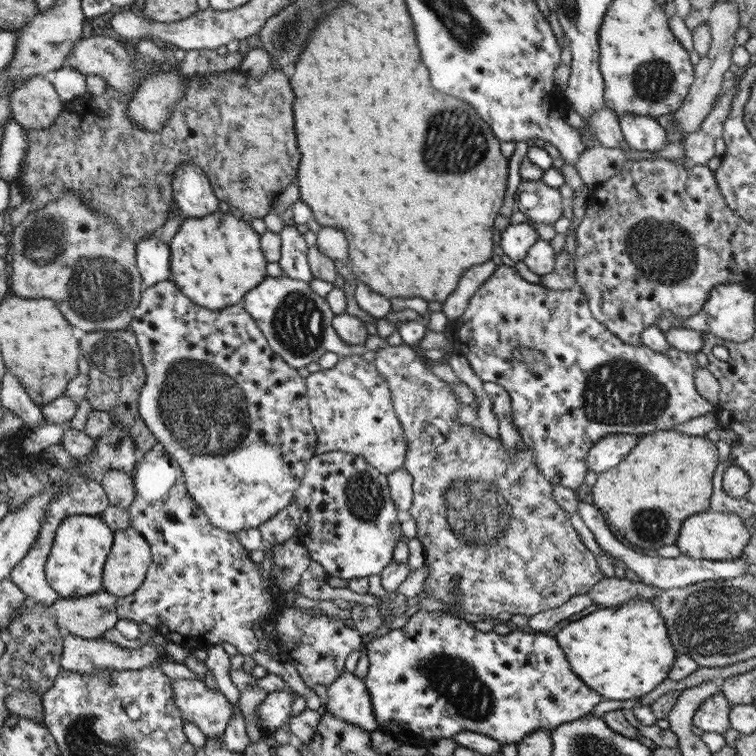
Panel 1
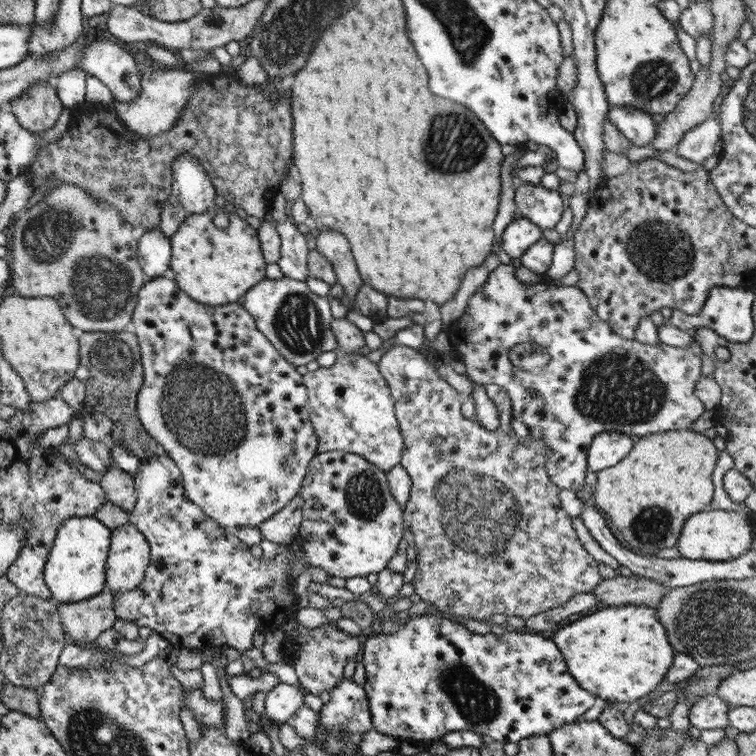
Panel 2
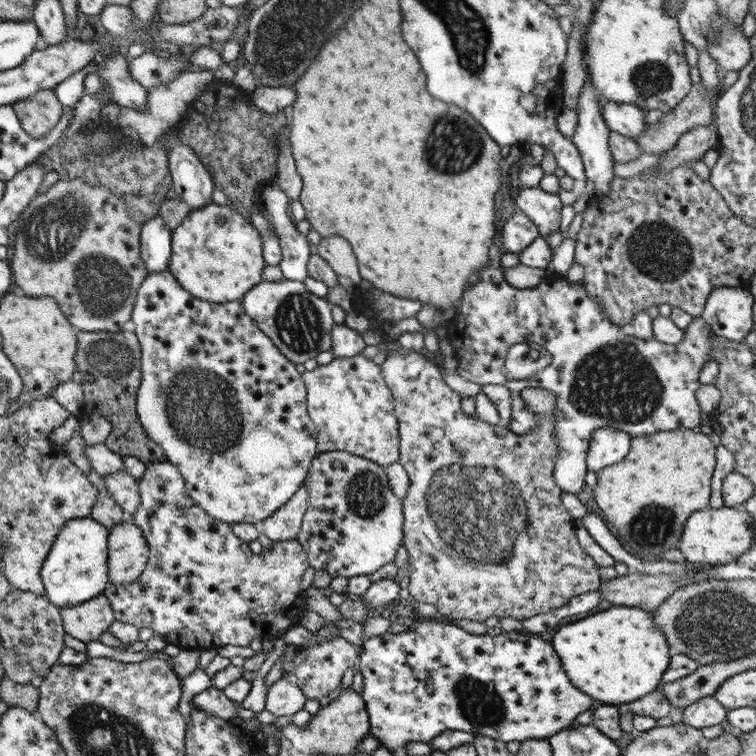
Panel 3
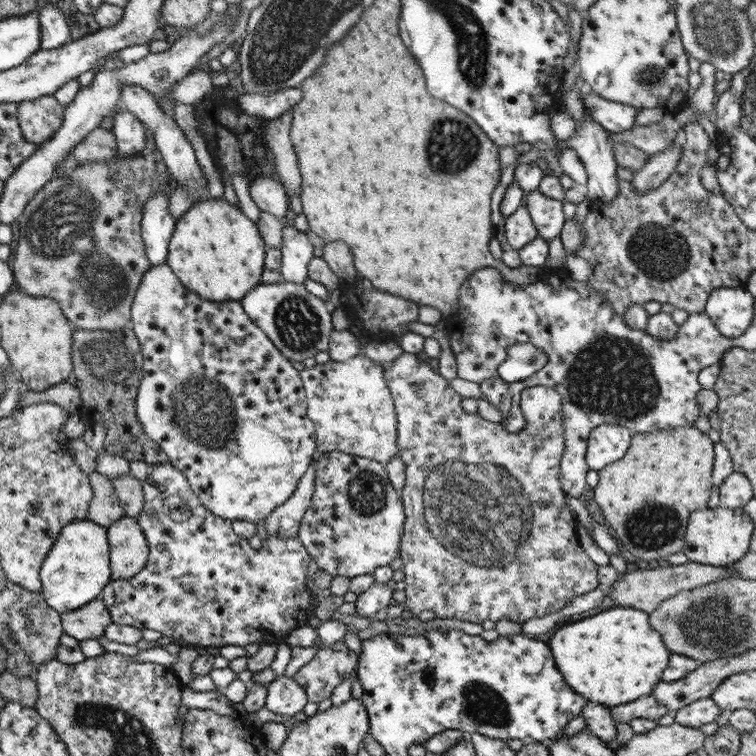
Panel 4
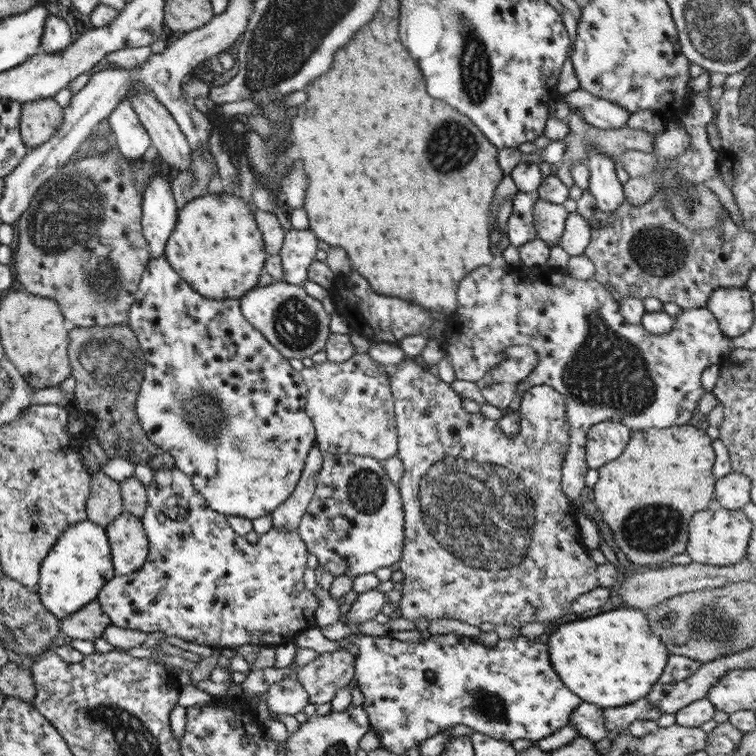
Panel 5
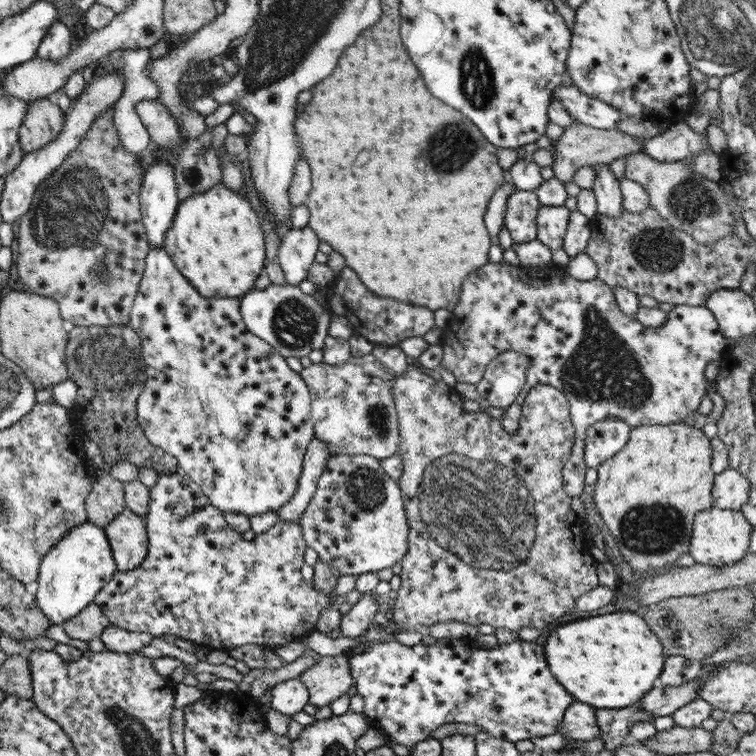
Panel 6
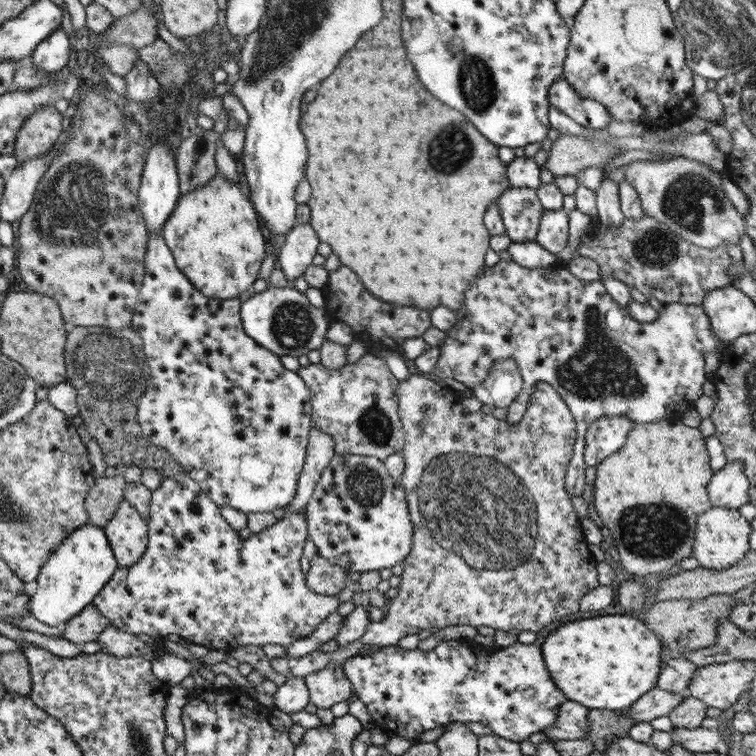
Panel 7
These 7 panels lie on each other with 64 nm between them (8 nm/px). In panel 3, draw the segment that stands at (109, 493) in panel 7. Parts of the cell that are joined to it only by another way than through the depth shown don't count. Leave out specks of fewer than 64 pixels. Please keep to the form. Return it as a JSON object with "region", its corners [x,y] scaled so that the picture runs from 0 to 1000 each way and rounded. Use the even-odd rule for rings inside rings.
{"region":[[[122,623],[114,627],[119,638],[130,644],[130,661],[122,669],[119,684],[138,694],[142,700],[153,696],[153,693],[161,693],[167,688],[168,681],[161,675],[161,671],[153,667],[153,661],[143,653],[139,631]]]}

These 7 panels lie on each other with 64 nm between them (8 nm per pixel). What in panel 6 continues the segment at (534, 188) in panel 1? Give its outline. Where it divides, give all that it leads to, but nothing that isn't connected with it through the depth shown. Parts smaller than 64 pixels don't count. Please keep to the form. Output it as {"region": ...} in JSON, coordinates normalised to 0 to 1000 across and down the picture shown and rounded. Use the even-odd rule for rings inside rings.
{"region":[[[716,270],[712,276],[710,316],[730,332],[742,328],[746,321],[754,282],[755,278],[746,271],[734,274]]]}

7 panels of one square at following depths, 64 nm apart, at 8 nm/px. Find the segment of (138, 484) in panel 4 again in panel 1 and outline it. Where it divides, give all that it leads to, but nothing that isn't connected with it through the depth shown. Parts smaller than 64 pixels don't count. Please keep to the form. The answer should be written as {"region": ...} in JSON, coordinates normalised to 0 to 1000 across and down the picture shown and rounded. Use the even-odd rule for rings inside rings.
{"region":[[[143,622],[131,635],[146,668],[168,673],[177,663],[180,651],[173,626]]]}

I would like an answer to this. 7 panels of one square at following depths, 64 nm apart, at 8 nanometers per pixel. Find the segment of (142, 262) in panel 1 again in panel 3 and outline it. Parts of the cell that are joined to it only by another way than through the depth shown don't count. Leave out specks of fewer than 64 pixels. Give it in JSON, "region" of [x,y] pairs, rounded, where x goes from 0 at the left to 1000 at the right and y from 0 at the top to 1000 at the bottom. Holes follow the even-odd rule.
{"region":[[[212,280],[187,299],[185,336],[197,361],[222,356],[226,312],[225,302],[217,296],[217,286]]]}

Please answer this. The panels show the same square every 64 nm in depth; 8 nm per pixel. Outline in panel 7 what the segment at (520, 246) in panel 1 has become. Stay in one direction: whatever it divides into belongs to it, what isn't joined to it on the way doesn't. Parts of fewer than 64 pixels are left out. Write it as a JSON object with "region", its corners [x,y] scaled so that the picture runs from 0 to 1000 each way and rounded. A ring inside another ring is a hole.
{"region":[[[672,249],[660,259],[657,272],[677,321],[709,317],[720,279],[709,249]]]}

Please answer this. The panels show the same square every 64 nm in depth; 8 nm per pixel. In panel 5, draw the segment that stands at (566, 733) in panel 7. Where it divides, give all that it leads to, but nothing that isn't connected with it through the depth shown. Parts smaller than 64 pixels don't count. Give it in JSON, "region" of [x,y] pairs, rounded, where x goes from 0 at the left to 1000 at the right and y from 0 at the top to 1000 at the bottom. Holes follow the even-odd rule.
{"region":[[[767,929],[765,937],[759,937],[757,947],[751,950],[751,959],[763,963],[763,971],[786,981],[802,976],[802,951],[796,946],[798,937],[783,930]]]}

